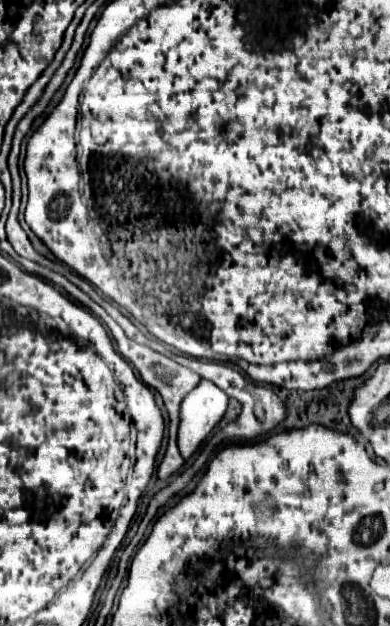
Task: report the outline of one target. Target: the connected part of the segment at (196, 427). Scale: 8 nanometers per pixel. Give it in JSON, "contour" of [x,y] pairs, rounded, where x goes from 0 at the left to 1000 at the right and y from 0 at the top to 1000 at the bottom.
{"contour":[[[518,607],[467,642],[456,716],[472,735],[518,712],[585,655],[585,633],[544,610]]]}

